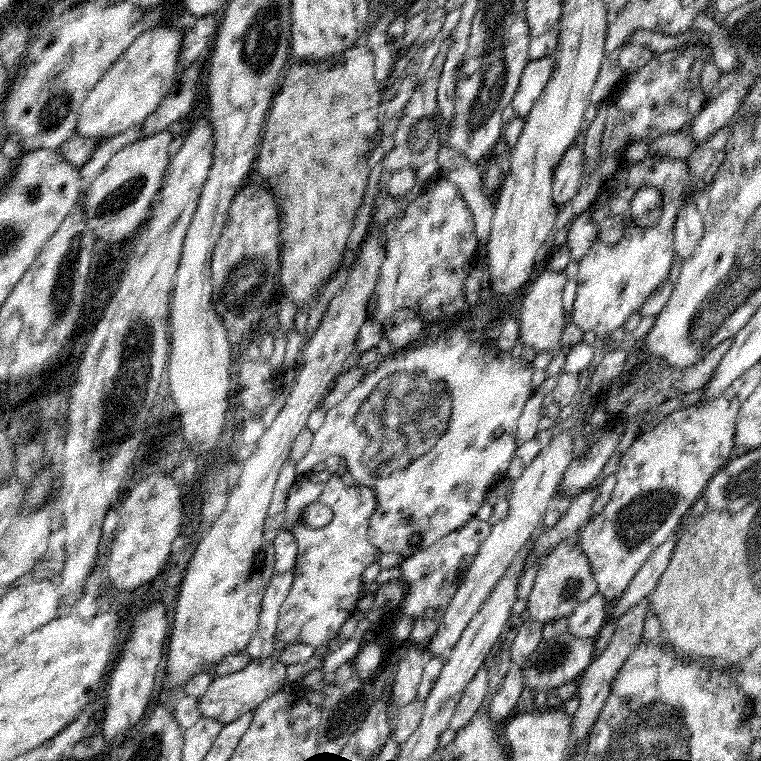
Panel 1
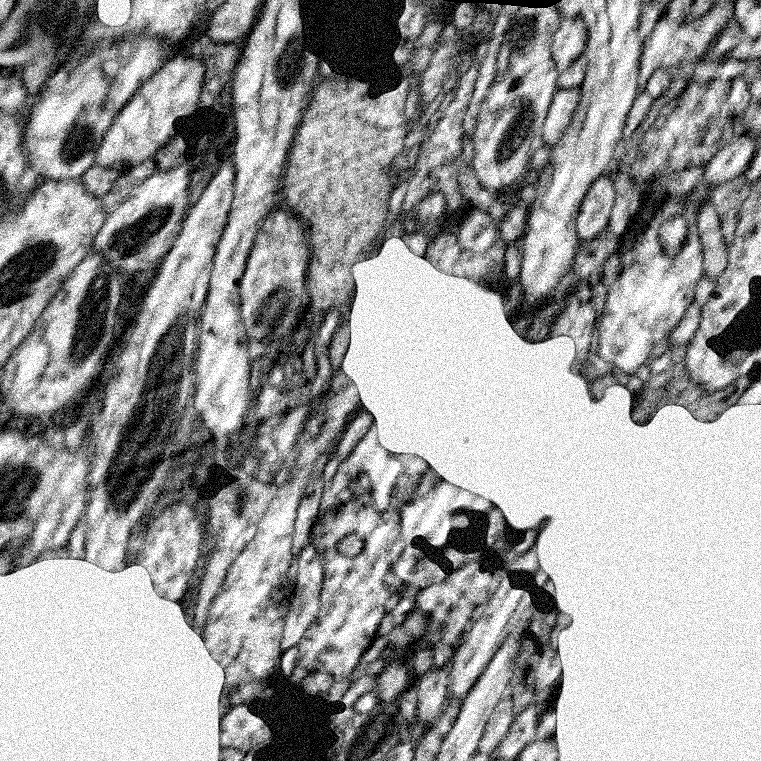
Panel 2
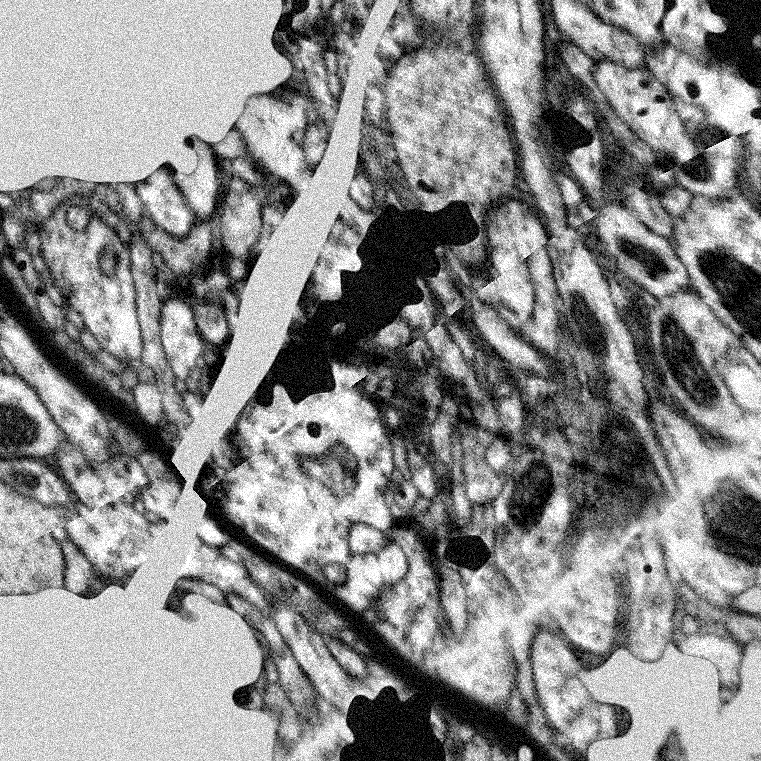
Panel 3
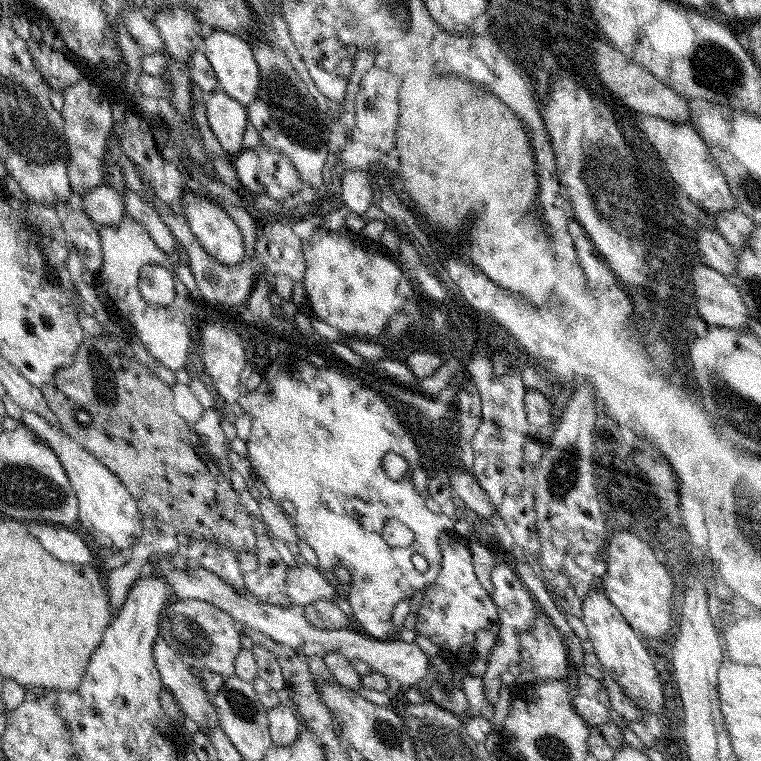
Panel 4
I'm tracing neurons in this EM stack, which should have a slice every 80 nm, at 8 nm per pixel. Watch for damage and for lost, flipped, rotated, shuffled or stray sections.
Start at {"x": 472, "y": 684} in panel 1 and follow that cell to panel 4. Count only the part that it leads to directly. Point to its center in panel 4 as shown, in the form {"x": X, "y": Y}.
{"x": 283, "y": 726}

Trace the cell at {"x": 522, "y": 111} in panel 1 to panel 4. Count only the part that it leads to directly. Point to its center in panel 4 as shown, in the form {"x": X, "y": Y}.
{"x": 228, "y": 119}

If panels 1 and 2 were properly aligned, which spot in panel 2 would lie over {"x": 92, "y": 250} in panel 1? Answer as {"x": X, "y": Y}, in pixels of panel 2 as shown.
{"x": 119, "y": 277}

